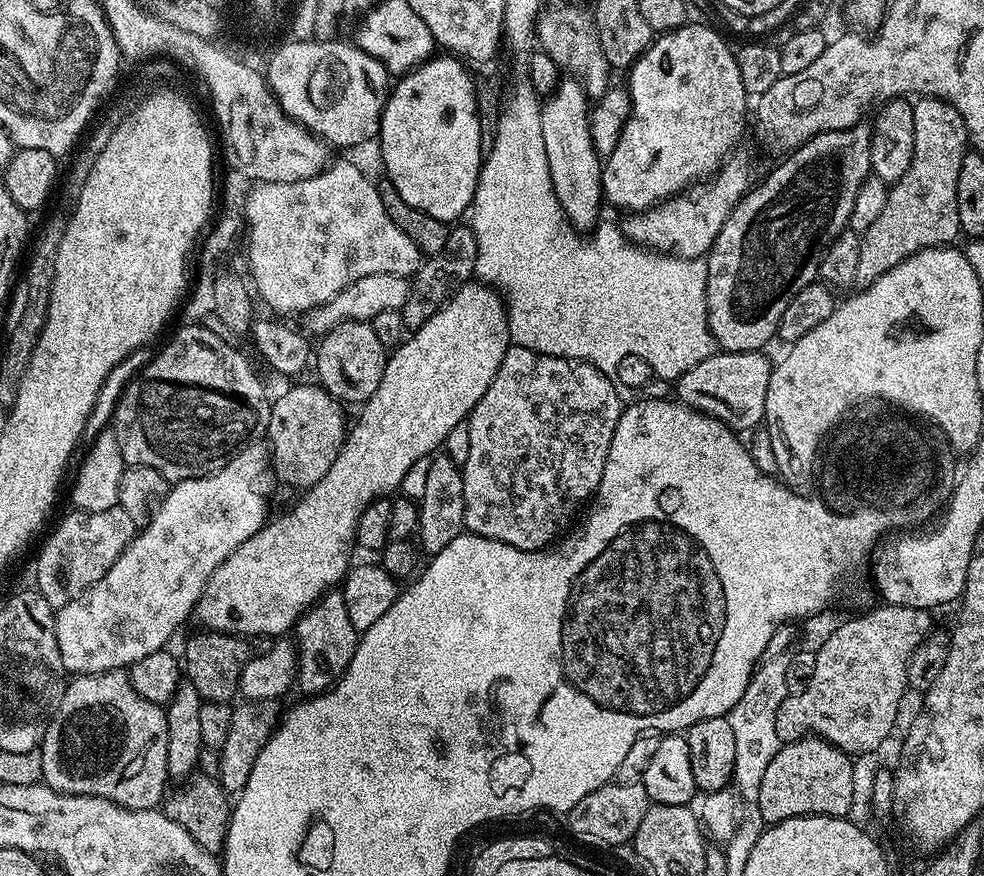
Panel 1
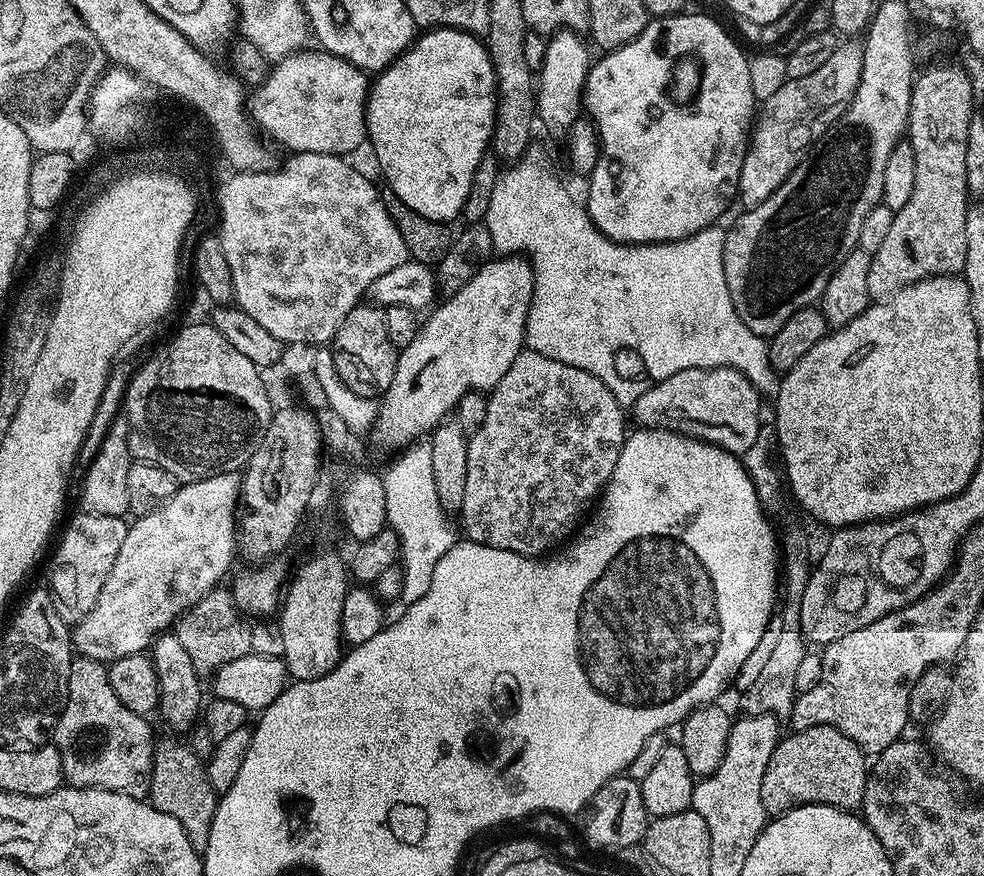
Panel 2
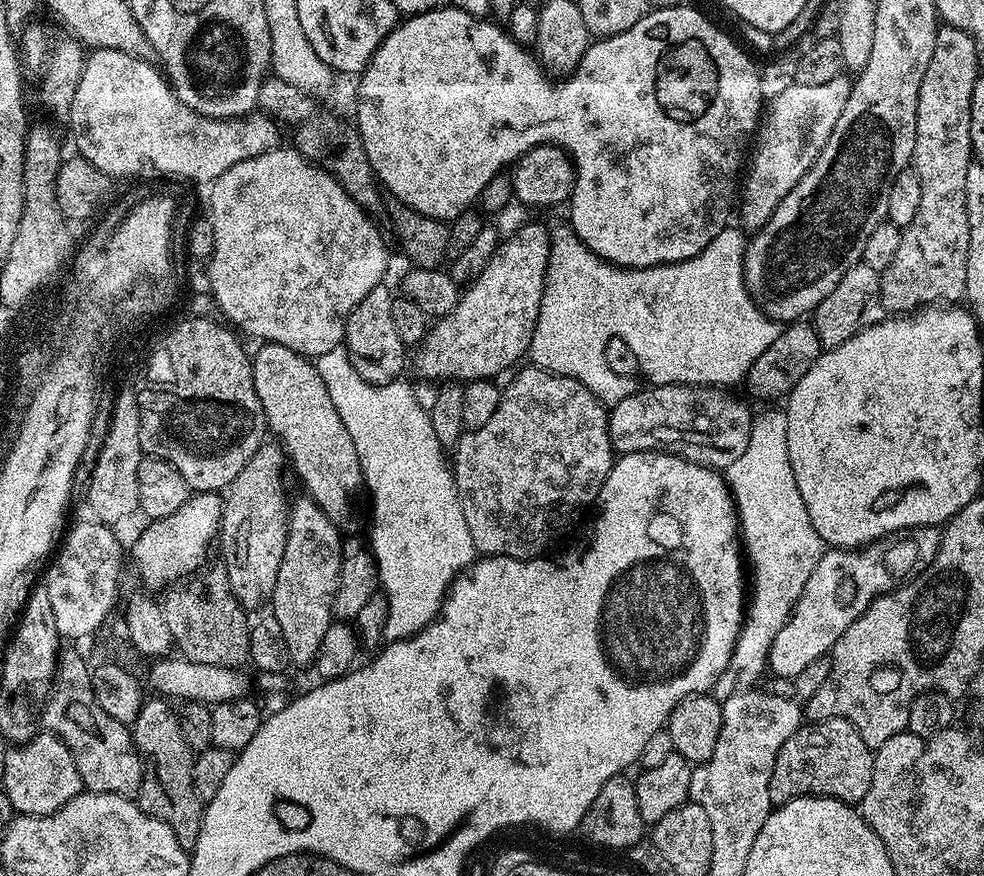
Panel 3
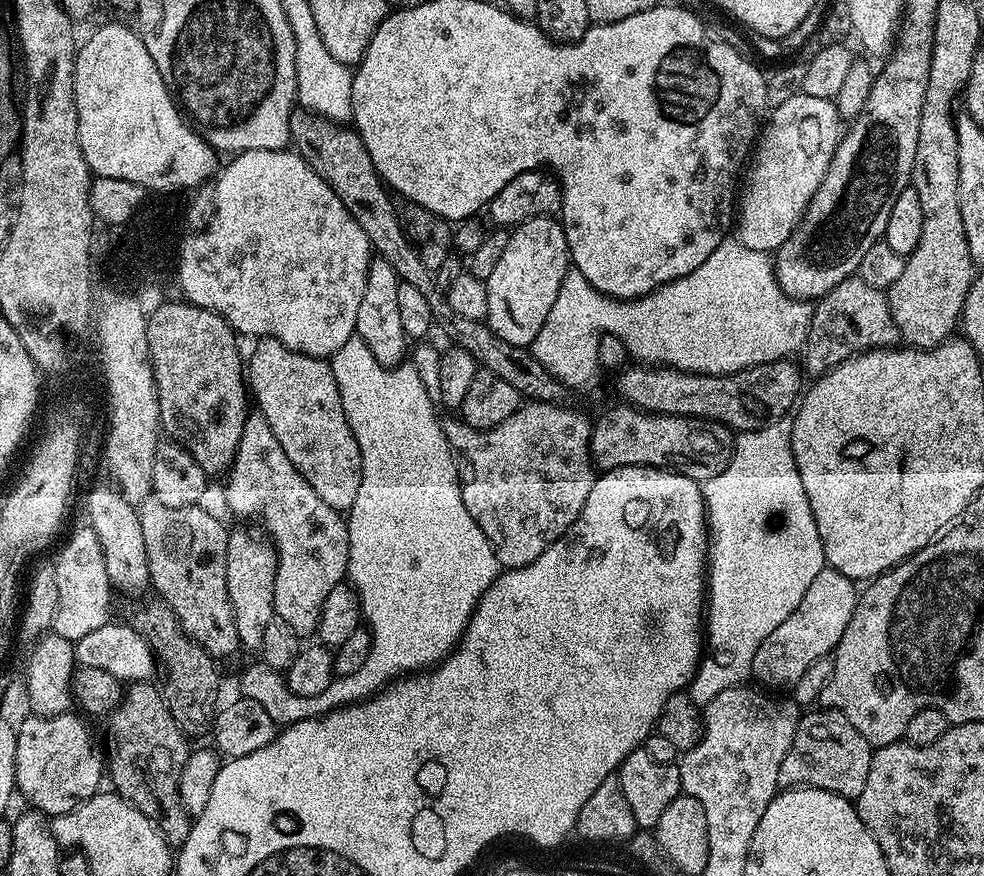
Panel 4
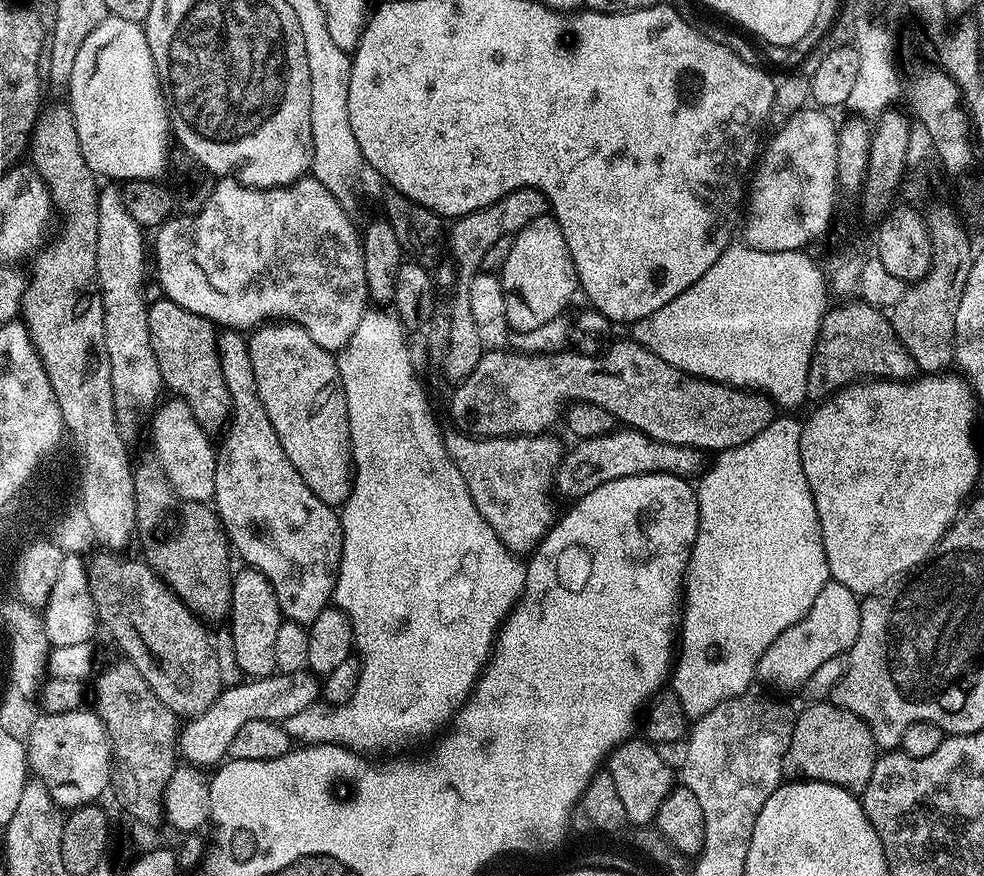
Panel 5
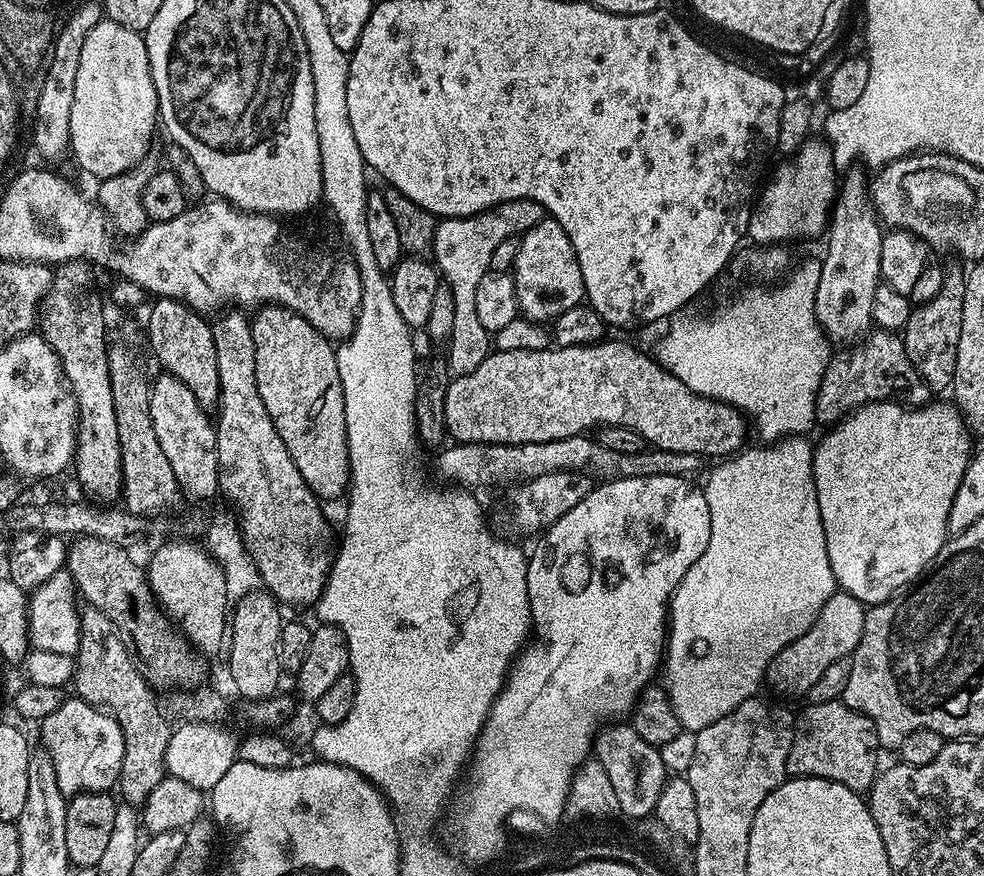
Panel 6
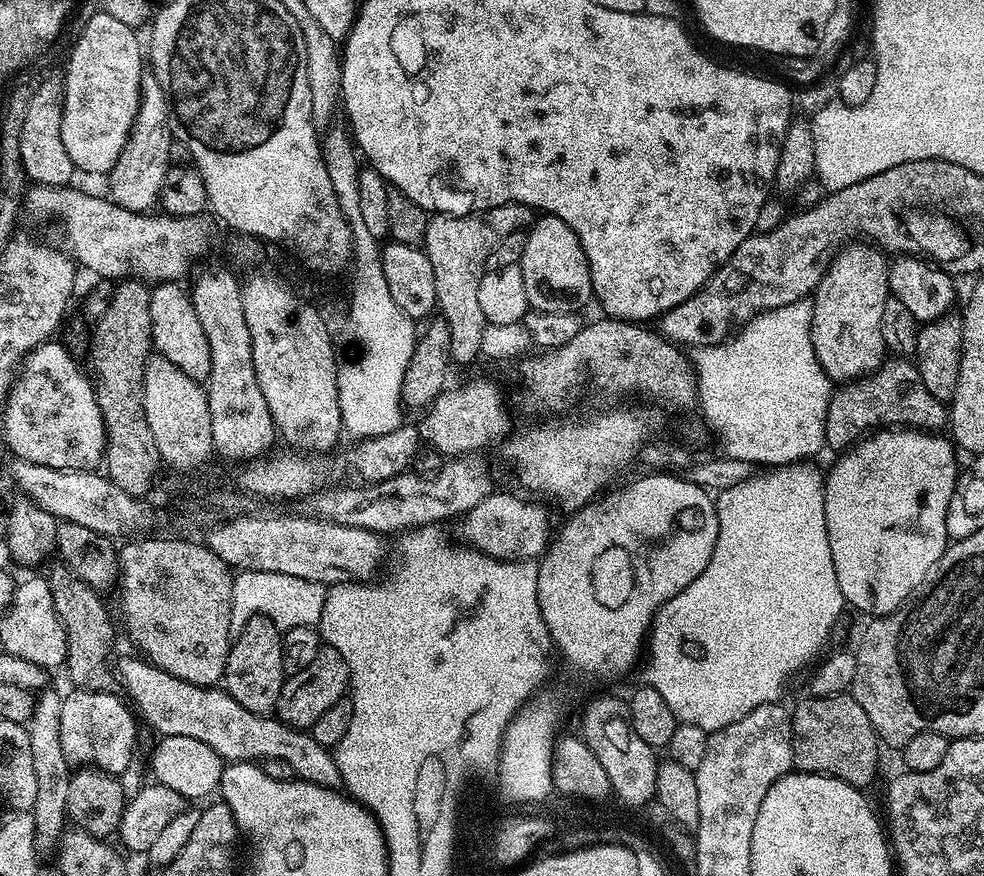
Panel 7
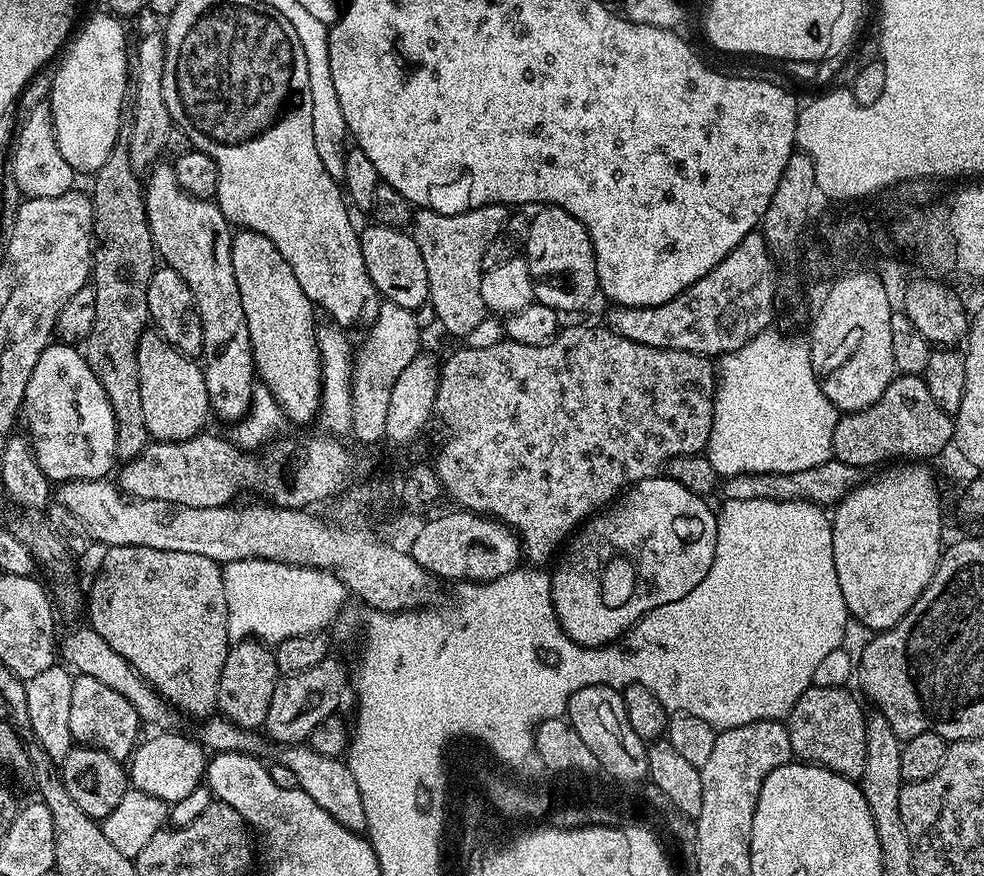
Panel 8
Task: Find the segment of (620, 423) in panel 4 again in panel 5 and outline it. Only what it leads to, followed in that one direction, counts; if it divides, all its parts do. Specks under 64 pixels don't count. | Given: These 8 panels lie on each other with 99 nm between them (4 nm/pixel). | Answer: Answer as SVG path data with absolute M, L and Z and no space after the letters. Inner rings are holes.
M627 426L617 427L598 437L581 439L574 444L576 445L569 452L567 449L563 453L554 481L559 495L561 492L564 496L572 496L571 498L590 494L590 490L602 486L602 482L614 482L623 476L645 476L648 472L661 472L692 478L692 475L695 477L705 467L701 449L663 444L660 440L650 438L645 432Z

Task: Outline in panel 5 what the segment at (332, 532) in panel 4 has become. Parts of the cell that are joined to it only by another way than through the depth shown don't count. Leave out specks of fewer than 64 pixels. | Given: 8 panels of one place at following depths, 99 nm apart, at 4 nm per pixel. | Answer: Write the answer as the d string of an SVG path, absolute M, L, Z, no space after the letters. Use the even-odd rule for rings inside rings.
M224 330L217 335L216 345L220 354L222 378L226 378L226 390L230 390L232 414L222 436L224 441L218 444L214 511L224 525L231 551L237 557L240 555L247 567L257 568L270 582L270 586L274 586L283 619L307 626L334 600L344 541L340 518L337 509L318 499L310 486L302 482L302 474L298 474L290 458L286 458L286 450L282 450L282 442L278 442L278 434L274 434L274 426L270 426L270 418L266 418L266 406L262 406L262 398L258 398L258 382L254 382L248 336L240 330Z

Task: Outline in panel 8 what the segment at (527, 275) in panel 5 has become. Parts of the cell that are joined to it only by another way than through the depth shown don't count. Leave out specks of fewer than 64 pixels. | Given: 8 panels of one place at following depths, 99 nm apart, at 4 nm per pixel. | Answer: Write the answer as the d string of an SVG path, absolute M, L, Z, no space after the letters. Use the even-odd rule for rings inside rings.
M544 206L539 209L537 216L531 217L530 242L526 249L526 259L530 266L532 285L536 295L535 303L545 304L555 308L561 314L576 312L584 308L595 296L598 296L598 274L596 273L596 251L590 242L590 234L574 214L561 208Z

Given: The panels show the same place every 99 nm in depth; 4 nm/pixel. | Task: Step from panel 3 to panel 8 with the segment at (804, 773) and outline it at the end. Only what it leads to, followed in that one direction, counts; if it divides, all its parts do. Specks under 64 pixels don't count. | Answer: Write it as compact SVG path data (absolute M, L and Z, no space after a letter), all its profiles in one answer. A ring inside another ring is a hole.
M847 687L843 688L808 688L803 692L803 694L798 698L798 702L794 702L791 712L788 713L786 717L786 727L788 733L790 734L790 746L792 747L792 755L797 761L813 764L819 768L825 768L830 770L834 774L838 774L842 778L847 780L854 780L857 782L863 781L864 771L866 770L866 712L860 709L860 704L855 700L854 697L848 693L849 689Z

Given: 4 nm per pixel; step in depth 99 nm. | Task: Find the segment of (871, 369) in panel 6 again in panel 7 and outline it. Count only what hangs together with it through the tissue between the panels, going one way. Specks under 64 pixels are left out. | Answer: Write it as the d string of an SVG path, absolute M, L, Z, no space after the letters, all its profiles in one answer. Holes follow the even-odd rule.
M888 358L875 372L841 383L833 391L826 410L824 439L829 449L847 450L861 439L862 434L881 426L940 430L949 420L945 401L934 398L934 394L926 390L915 363L908 358Z

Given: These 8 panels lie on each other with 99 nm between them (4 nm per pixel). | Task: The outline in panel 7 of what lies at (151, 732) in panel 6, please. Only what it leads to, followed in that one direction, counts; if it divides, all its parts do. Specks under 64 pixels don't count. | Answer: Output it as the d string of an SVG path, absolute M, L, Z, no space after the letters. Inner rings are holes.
M59 567L53 570L52 576L47 577L47 582L52 587L54 608L68 639L68 676L76 688L90 688L94 692L111 689L114 684L114 668L110 660L108 664L108 655L112 652L112 639L116 632L112 629L108 608L100 601L101 593L97 589L92 588L71 568Z

